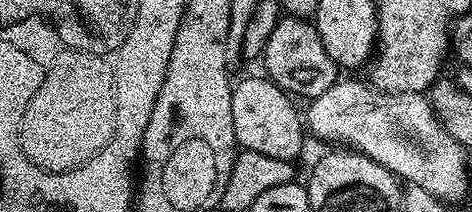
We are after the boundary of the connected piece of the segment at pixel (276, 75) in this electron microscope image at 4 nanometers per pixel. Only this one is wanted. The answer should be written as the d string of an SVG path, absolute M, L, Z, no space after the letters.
M282 16L268 37L267 46L261 54L260 62L266 65L265 77L275 82L287 94L297 96L299 99L302 97L306 98L305 100L313 100L324 96L324 92L328 92L328 88L332 88L340 78L340 67L332 60L332 56L328 56L328 52L324 52L324 44L320 40L313 21L304 18Z

